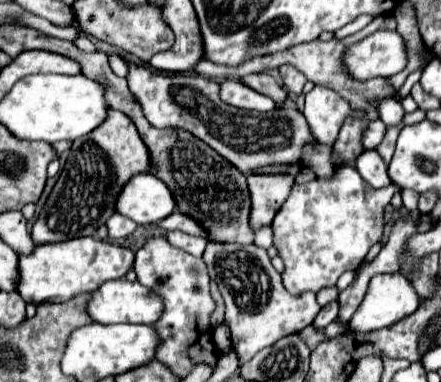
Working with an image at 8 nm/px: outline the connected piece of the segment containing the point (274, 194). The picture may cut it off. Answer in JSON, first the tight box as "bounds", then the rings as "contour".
{"bounds":[248,174,294,230],"contour":[[[248,174],[254,230],[272,222],[280,206],[286,202],[292,184],[294,178],[290,174]]]}

